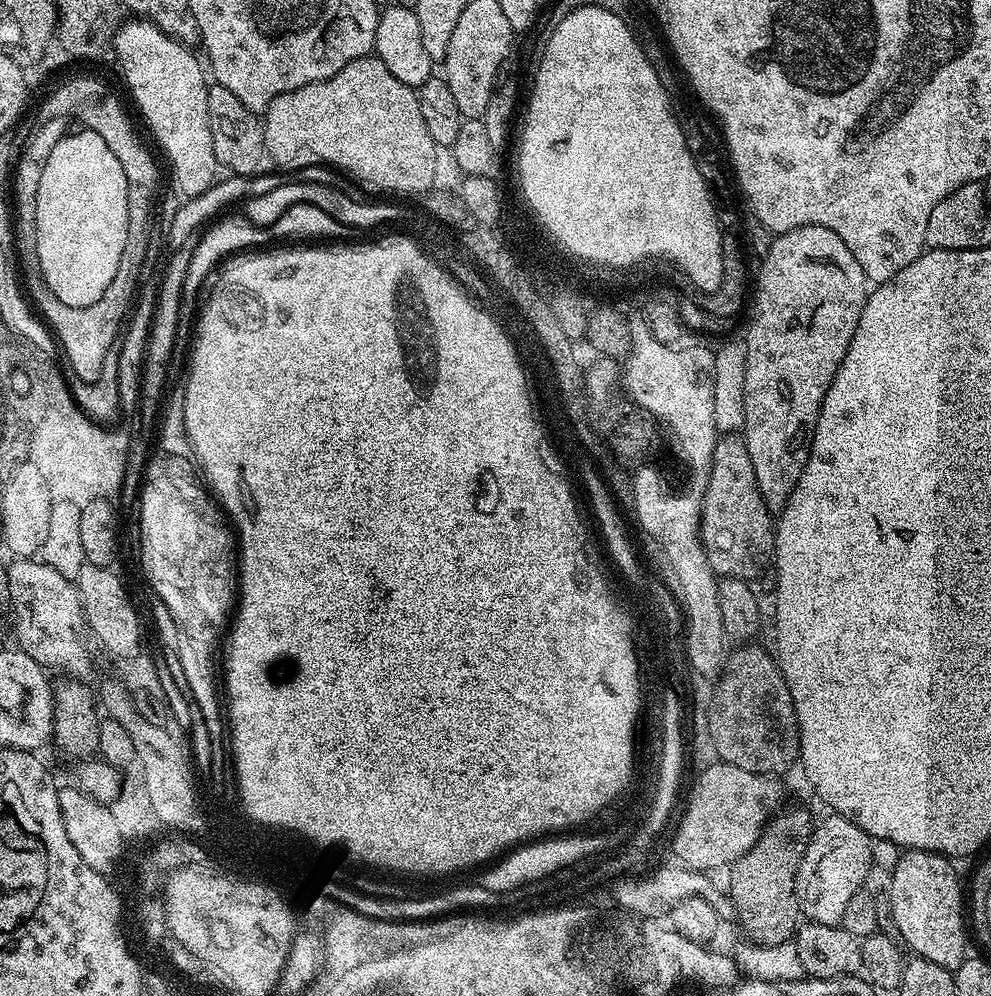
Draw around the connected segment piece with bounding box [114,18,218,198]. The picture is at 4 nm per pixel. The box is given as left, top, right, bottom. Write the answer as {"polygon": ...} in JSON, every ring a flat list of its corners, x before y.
{"polygon":[[125,19,116,31,114,43,115,63,120,63,120,72,144,115,143,123,155,128,164,141,166,150,162,154,172,167,170,188,185,198,202,195,218,180,214,142,210,142,210,118,206,114,209,81,205,69,202,64,200,69,189,45,167,36,148,20]]}

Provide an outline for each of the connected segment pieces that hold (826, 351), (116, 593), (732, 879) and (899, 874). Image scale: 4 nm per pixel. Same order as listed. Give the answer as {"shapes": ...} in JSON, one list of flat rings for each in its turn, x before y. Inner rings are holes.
{"shapes":[[[798,226,789,232,779,233,773,240,776,241,769,246,768,253,765,254,764,261,760,264,760,269,754,272,754,287,750,292,752,313,748,316,748,329,745,330,744,336,742,335,742,342,746,346,746,386,744,387,746,418,742,429,742,439,746,450,749,451,750,460,753,462,758,490,769,509,776,510,787,502,788,495,794,490,804,469,804,463,808,460,808,445,816,419,822,410,822,402,834,382,834,374,838,370,838,366,842,366,842,362,846,358,846,350,854,338,858,318,862,316,864,303,868,301,870,281,866,278,862,266,858,266,858,258,854,258,854,254,850,254,850,250,846,250,846,242,842,242,842,238,838,238,838,234,834,234,834,230,826,230,826,226]],[[85,563,81,568,75,586,80,597,83,617,88,628,100,640,100,644,109,652,109,657,128,660,132,655,142,652,140,646,140,616,124,589,124,584,115,576,112,568,96,567]],[[781,807,780,811,768,821,764,831,753,846,740,858,730,865,727,873,729,886,726,889,732,897,736,907,738,924,748,931,747,939,752,942,759,942,761,945,780,942,785,939,784,928,788,934,795,933,798,927,798,908,796,902,796,875,802,854,808,845,808,839,812,837,814,819,804,808]],[[908,850,899,857,890,868,892,881,886,885,889,896,889,906,893,910,894,925,901,932,904,944,912,947,917,957,929,960,938,966,949,970,959,968,960,963,966,958,964,952,964,926,966,930,966,916,960,911,965,911,966,896,960,893,960,880,952,869,953,861,947,856,939,856,937,852,917,852]]]}

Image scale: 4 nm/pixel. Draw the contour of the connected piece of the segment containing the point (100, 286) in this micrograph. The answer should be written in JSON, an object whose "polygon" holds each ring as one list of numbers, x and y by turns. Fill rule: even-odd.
{"polygon":[[64,135,61,141,51,150,46,159,45,170,42,172,42,180,38,185,37,222,34,225,36,231,36,256,35,263,40,265,40,273,44,275,45,284,54,292,59,301,74,307,86,307,99,301,102,294,106,294,106,286,114,282,114,274,118,274,118,262,122,262,122,246,126,246,126,210,128,209,128,191,126,190,126,174,122,162,114,158,110,146,106,146,105,140,95,140,91,137]]}

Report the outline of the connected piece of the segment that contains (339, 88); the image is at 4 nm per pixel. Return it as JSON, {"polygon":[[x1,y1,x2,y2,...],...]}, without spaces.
{"polygon":[[369,54,342,66,338,74,326,78,322,82,314,82,302,86,298,90,290,90,274,102,262,113,264,125,264,150,269,161,277,164,277,169,304,169,312,165,331,166,341,173,348,173,348,158,364,158,378,160,382,154,392,154,396,150,400,156,400,168,374,168,374,178,358,178,355,183,369,193,379,194,384,188,395,191,417,190,427,193,432,185,432,173,438,167,436,152,438,145,430,138,430,130,426,130,426,122,422,119,422,106,417,89,406,86,386,70,383,60]]}

